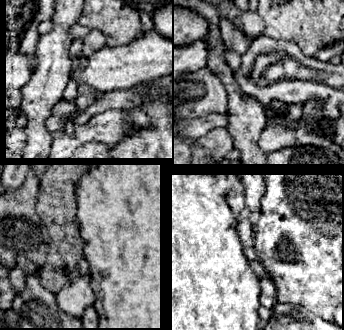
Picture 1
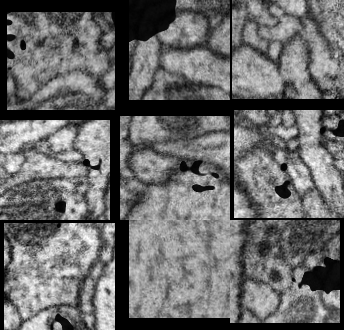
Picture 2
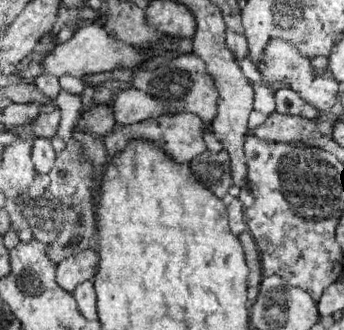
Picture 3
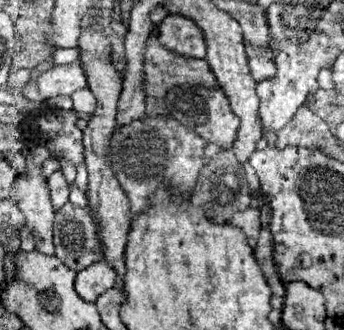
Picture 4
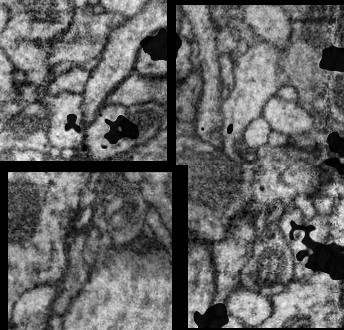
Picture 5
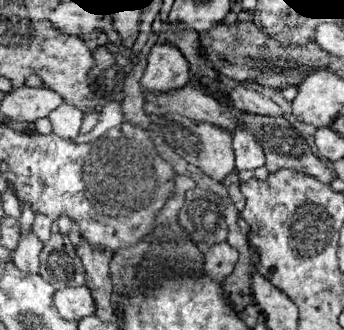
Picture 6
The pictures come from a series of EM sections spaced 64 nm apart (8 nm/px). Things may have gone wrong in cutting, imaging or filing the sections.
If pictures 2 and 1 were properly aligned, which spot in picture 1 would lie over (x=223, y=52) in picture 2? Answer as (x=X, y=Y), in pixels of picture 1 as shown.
(x=141, y=44)

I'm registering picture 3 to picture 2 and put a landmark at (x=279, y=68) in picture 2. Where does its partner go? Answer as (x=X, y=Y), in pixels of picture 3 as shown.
(x=61, y=47)

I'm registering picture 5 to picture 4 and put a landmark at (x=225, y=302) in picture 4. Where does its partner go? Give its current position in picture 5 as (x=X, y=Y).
(x=110, y=323)

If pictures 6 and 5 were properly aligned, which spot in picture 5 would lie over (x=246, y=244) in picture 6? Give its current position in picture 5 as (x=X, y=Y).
(x=77, y=235)

